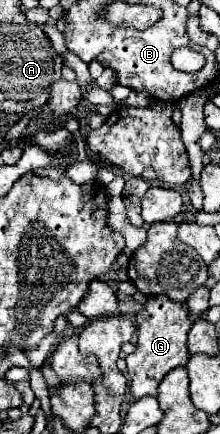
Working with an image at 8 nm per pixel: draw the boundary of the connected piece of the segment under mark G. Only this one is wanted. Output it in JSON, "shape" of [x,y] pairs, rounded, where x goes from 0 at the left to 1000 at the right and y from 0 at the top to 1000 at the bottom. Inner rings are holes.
{"shape":[[[686,682],[641,719],[614,728],[623,737],[623,802],[586,816],[577,862],[586,862],[586,903],[605,922],[650,912],[714,912],[714,894],[759,857],[805,843],[841,843],[859,834],[850,816],[850,765],[868,756],[868,737],[850,728],[841,700],[795,700],[759,682]]]}

